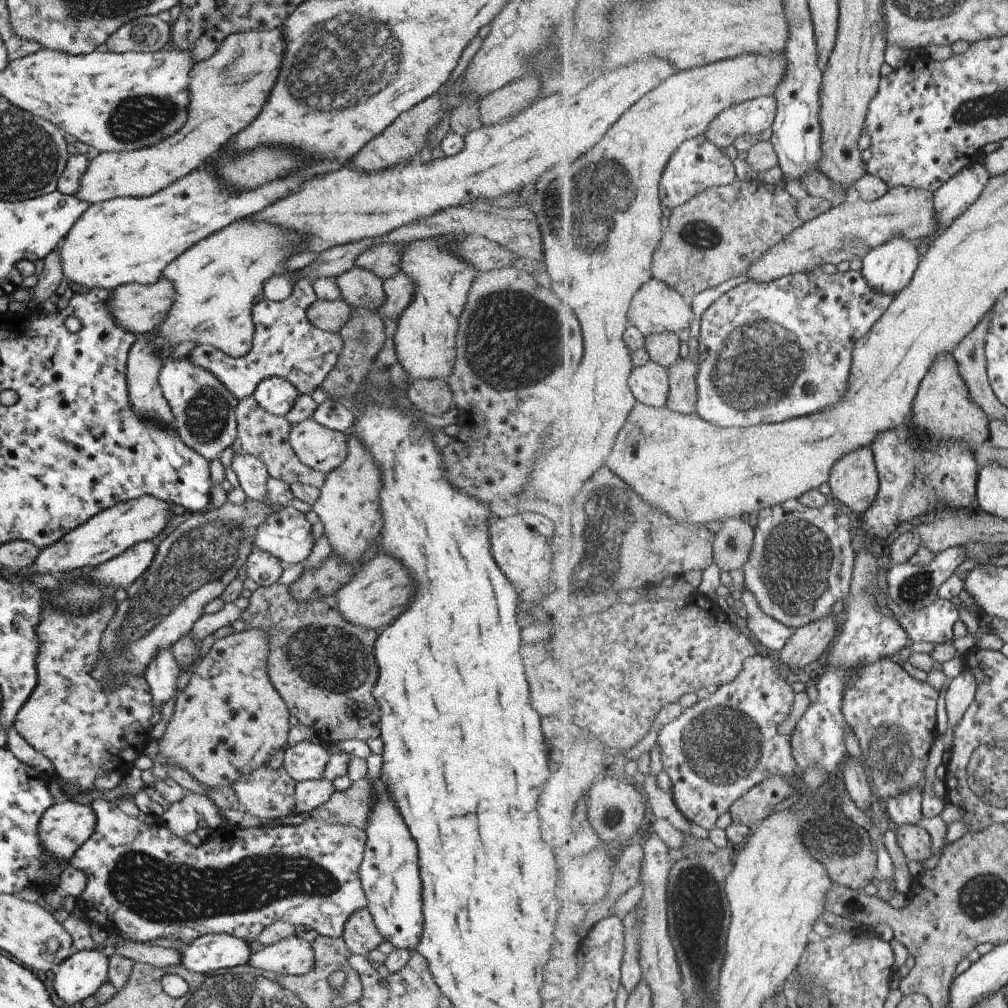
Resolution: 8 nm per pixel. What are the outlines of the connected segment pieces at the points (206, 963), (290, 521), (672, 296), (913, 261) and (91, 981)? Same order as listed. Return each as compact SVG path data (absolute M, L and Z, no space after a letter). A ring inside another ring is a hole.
M206 934L183 946L180 964L199 974L233 968L248 962L248 943L230 934Z
M293 505L281 507L275 514L273 528L273 513L258 526L252 546L272 554L277 560L287 564L302 563L311 552L314 540L311 537L311 525L305 515Z
M654 276L636 292L628 315L631 324L637 326L646 337L661 333L678 335L683 330L697 328L696 314L688 299L683 298L683 294L669 286L669 283L656 279Z
M897 236L863 258L861 272L871 288L897 296L911 284L923 252L920 241Z
M101 947L90 950L74 950L49 974L49 981L55 994L67 1006L81 1002L94 993L105 981L108 958Z

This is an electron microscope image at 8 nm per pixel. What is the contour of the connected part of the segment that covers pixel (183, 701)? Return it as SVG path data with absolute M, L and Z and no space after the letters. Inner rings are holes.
M244 628L242 631L233 633L231 636L225 636L217 639L210 647L201 660L199 660L195 670L191 673L190 678L183 690L181 690L175 699L173 713L165 725L165 730L160 738L157 738L151 744L150 755L153 759L159 760L161 764L168 764L169 767L179 767L196 778L201 784L208 787L226 787L231 786L241 775L252 773L254 770L267 766L270 758L281 746L286 743L287 731L290 725L287 721L290 714L288 713L285 703L281 700L273 685L269 682L266 673L266 660L268 657L268 634L258 628Z

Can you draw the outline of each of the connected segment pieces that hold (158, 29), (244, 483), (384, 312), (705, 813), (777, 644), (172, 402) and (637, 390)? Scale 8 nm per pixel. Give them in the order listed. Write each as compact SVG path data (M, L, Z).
M147 15L128 20L105 44L112 53L146 53L166 48L169 40L169 25L158 16Z
M234 455L230 468L236 474L238 485L247 499L267 503L264 500L268 477L265 464L251 455Z
M399 273L383 280L382 289L384 299L375 311L381 320L397 320L411 300L414 284L403 273Z
M758 654L751 658L746 658L737 678L734 678L729 684L711 691L711 695L707 699L701 699L692 707L685 708L684 712L677 719L661 728L661 731L658 733L657 744L662 746L663 764L665 764L664 771L672 780L673 800L678 809L691 823L698 824L705 830L712 831L721 814L725 814L725 812L729 813L733 803L736 803L745 793L748 793L749 790L757 786L760 782L763 782L766 778L784 775L792 779L802 774L796 757L794 756L791 734L785 735L779 732L779 726L791 716L791 712L793 712L793 702L795 702L795 689L791 688L791 684L787 682L785 675L786 673L784 673L780 663L775 664L769 656L761 656L761 654Z
M743 586L742 592L741 600L748 612L748 628L759 643L769 648L769 650L780 653L787 641L795 634L796 629L788 627L780 620L767 614L749 588Z
M168 356L160 366L157 382L173 415L178 437L205 460L217 458L235 440L238 400L209 371L195 366L187 356L179 359Z
M649 360L642 367L634 368L630 387L639 403L654 407L665 407L670 393L668 369Z

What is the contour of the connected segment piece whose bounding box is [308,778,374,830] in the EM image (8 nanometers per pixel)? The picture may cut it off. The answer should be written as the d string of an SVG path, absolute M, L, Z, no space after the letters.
M367 779L352 781L349 788L333 794L308 816L328 825L353 825L365 828L374 791Z

